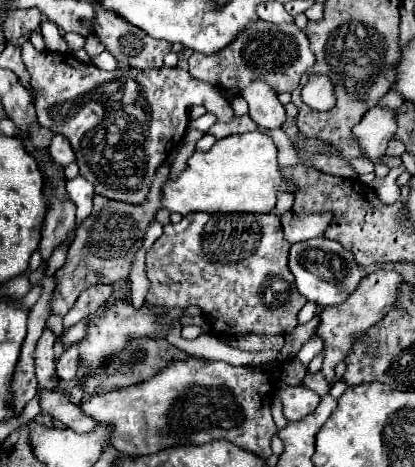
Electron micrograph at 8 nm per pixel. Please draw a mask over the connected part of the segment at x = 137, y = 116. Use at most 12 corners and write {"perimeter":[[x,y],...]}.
{"perimeter":[[23,64],[37,120],[95,194],[141,204],[189,108],[233,118],[181,68]]}

